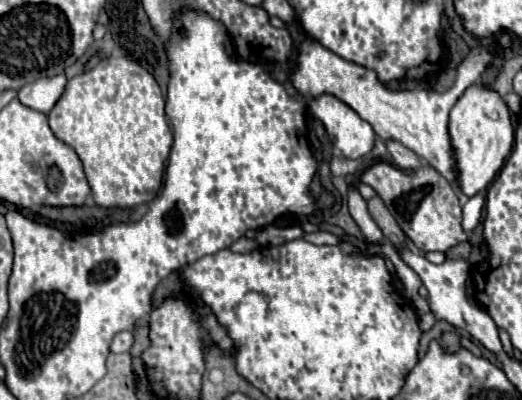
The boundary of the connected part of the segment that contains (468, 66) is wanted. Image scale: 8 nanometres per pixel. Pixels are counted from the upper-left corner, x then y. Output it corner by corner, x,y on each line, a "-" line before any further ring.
314,39
302,41
298,49
300,51
288,79
300,95
308,95
310,91
312,97
320,97
320,95
338,97
342,103
352,107
364,121
368,121
376,135
380,135
382,139
400,141
402,145
412,149
418,157
424,157
450,183
456,183
452,145
448,137
448,115
450,115
450,109
466,91
466,87
474,85
484,73
484,69
488,67
492,59
488,49
484,47
472,49
458,67
458,79
454,87
444,93
434,93
424,89
390,89
378,79
376,71
338,57
336,53
332,53
330,49
324,49

